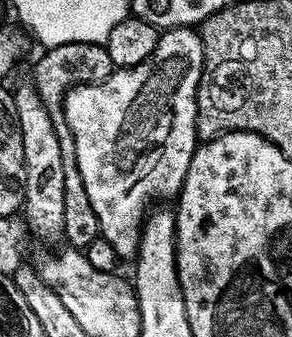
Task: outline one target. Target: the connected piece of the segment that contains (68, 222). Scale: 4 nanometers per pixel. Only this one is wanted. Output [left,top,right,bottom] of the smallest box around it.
[33,42,113,250]

